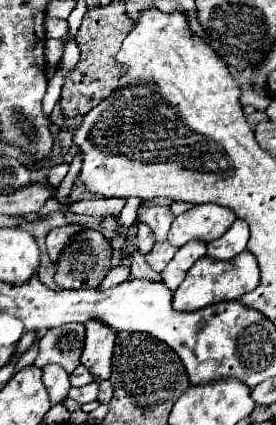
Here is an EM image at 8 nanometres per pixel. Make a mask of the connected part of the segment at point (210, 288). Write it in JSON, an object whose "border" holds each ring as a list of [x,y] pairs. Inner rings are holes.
{"border":[[[242,252],[236,256],[236,260],[230,260],[230,262],[210,260],[208,256],[204,256],[188,270],[184,282],[174,292],[174,310],[194,312],[224,300],[238,300],[242,294],[254,290],[258,282],[260,282],[260,268],[252,252]]]}

